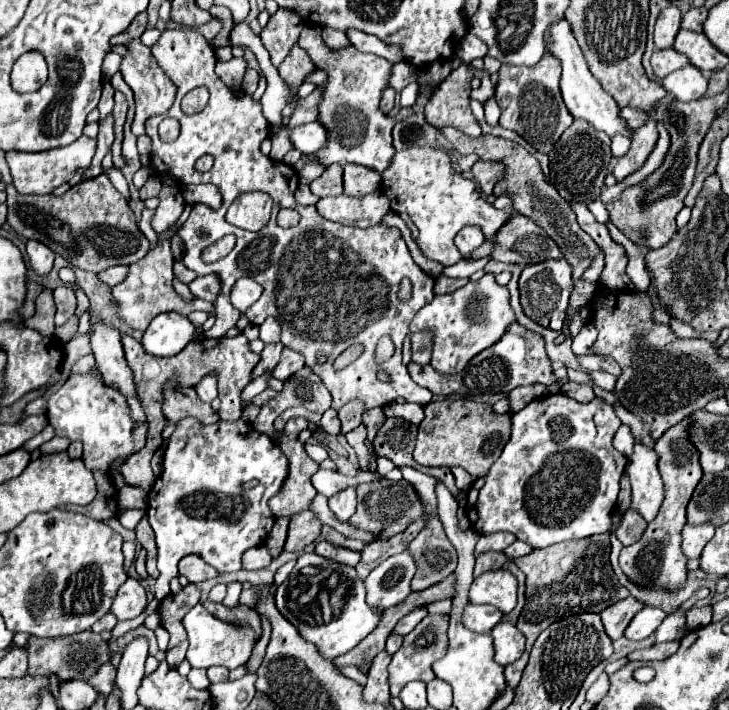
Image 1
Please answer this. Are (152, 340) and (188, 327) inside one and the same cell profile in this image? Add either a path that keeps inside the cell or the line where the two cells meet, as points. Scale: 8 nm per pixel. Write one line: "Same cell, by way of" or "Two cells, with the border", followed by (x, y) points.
Same cell, by way of (158, 337)

